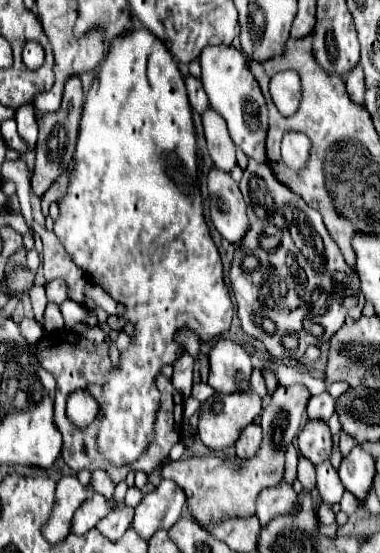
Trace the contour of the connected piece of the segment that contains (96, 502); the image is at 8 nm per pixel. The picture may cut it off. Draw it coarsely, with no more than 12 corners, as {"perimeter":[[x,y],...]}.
{"perimeter":[[88,491],[72,519],[72,533],[84,537],[112,513],[112,499]]}

